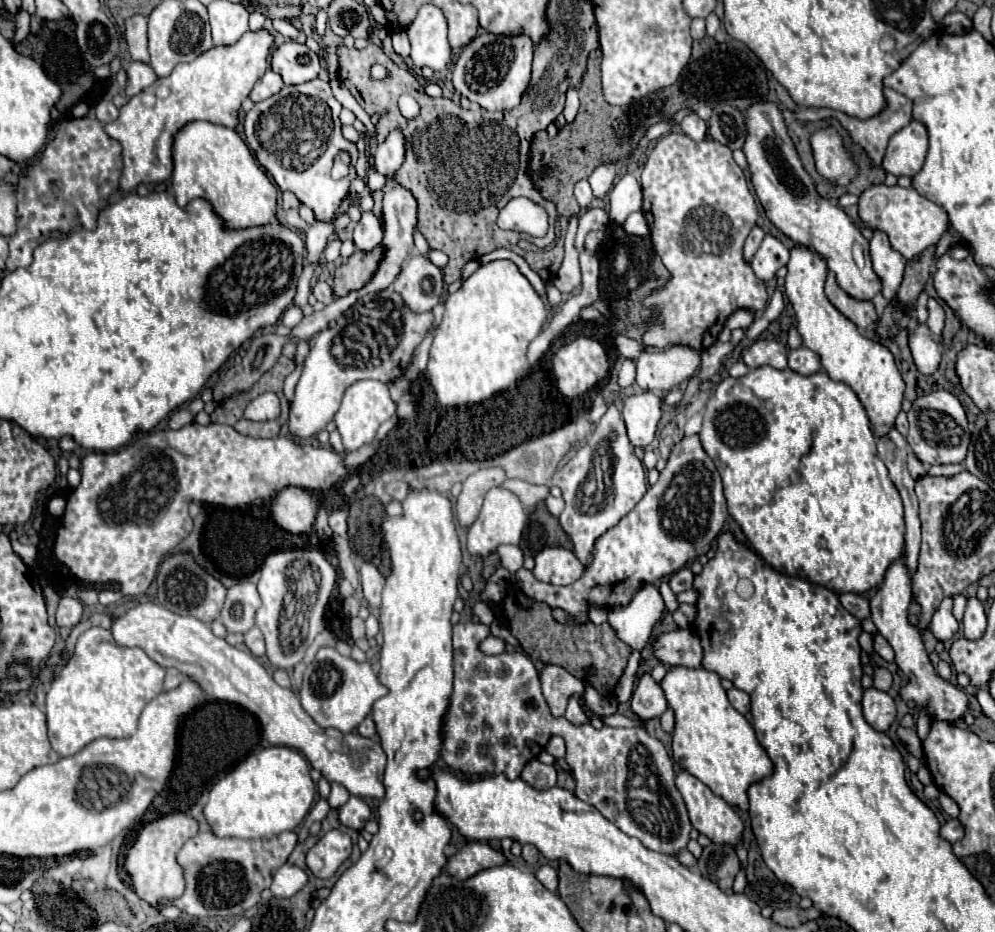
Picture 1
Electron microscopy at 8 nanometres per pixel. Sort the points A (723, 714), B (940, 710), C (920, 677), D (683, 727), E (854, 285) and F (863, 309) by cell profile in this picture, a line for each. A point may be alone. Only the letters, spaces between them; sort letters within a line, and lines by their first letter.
A D
B C
E
F

